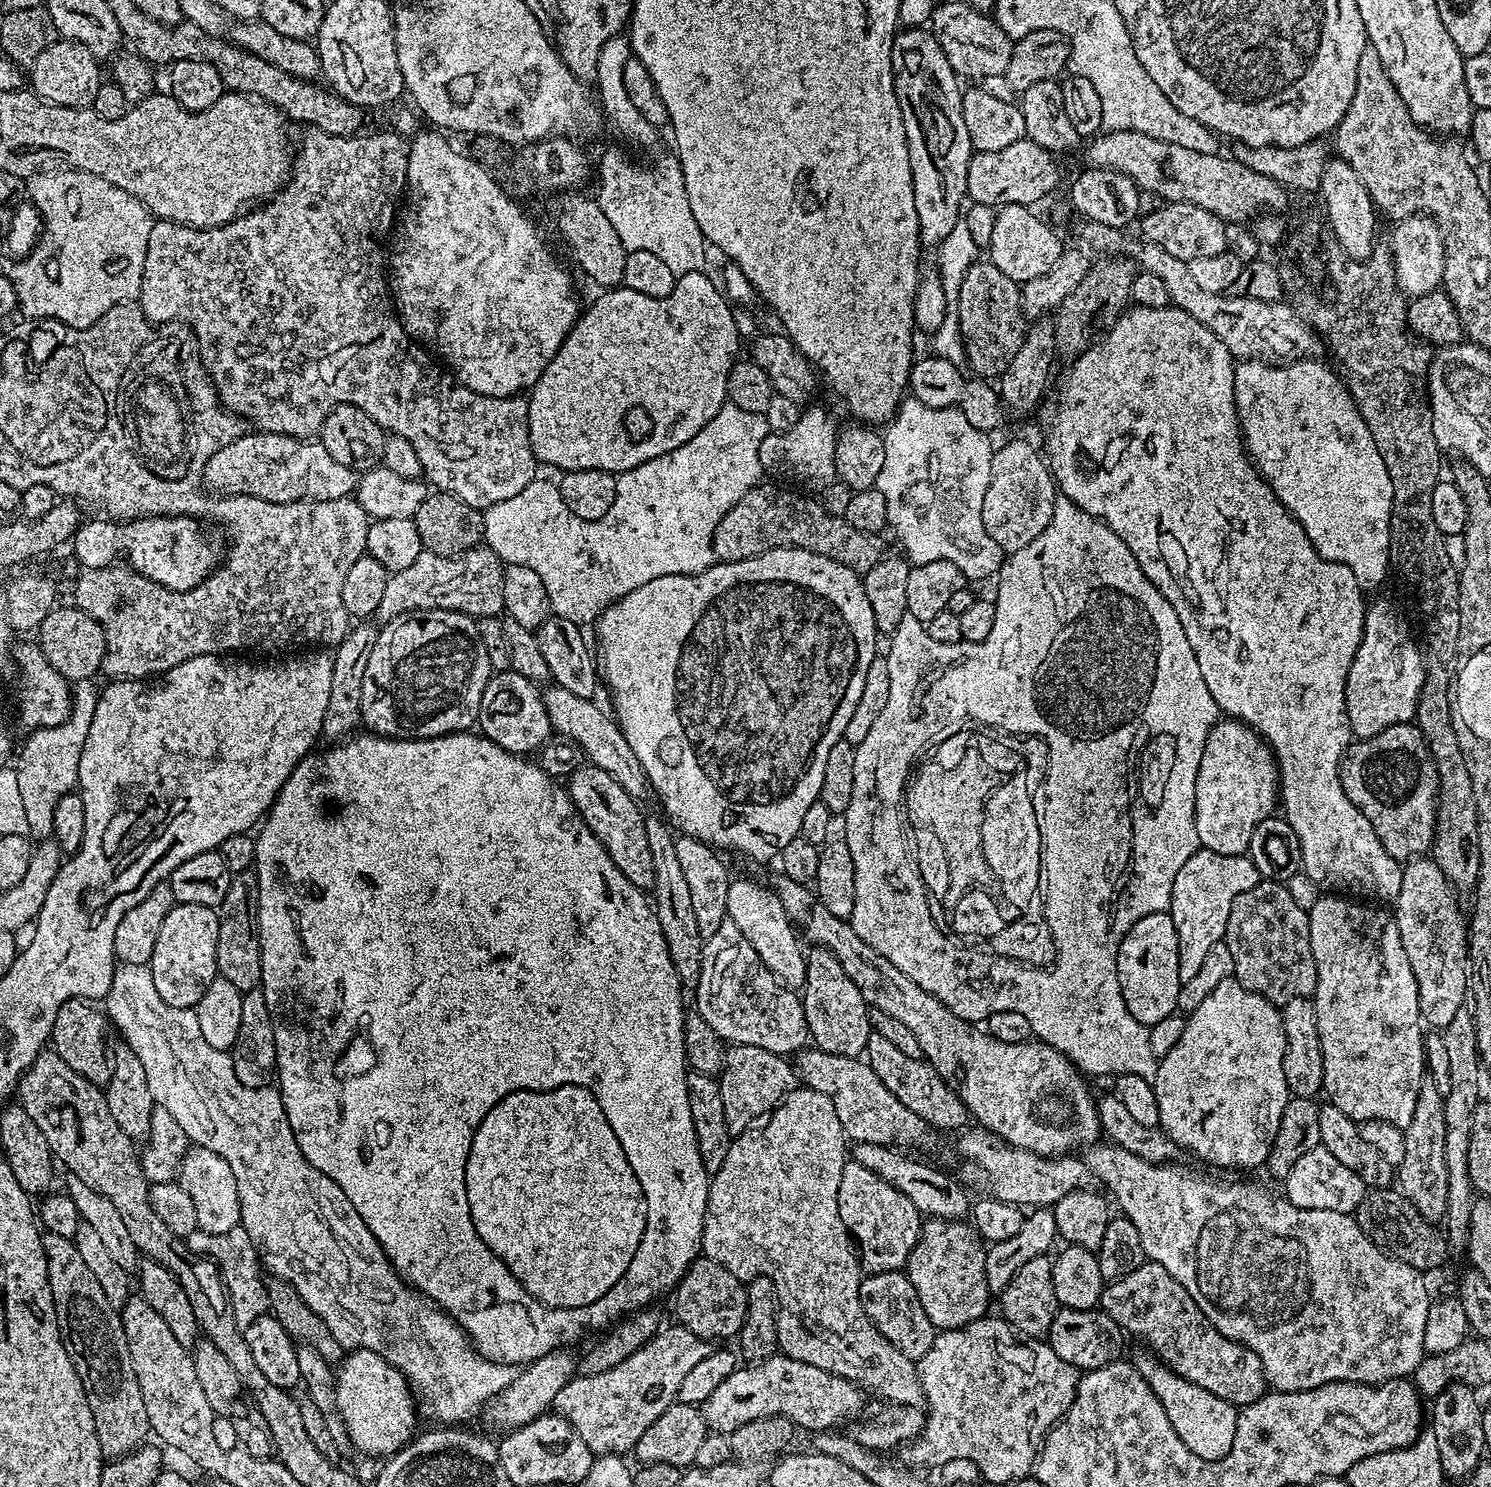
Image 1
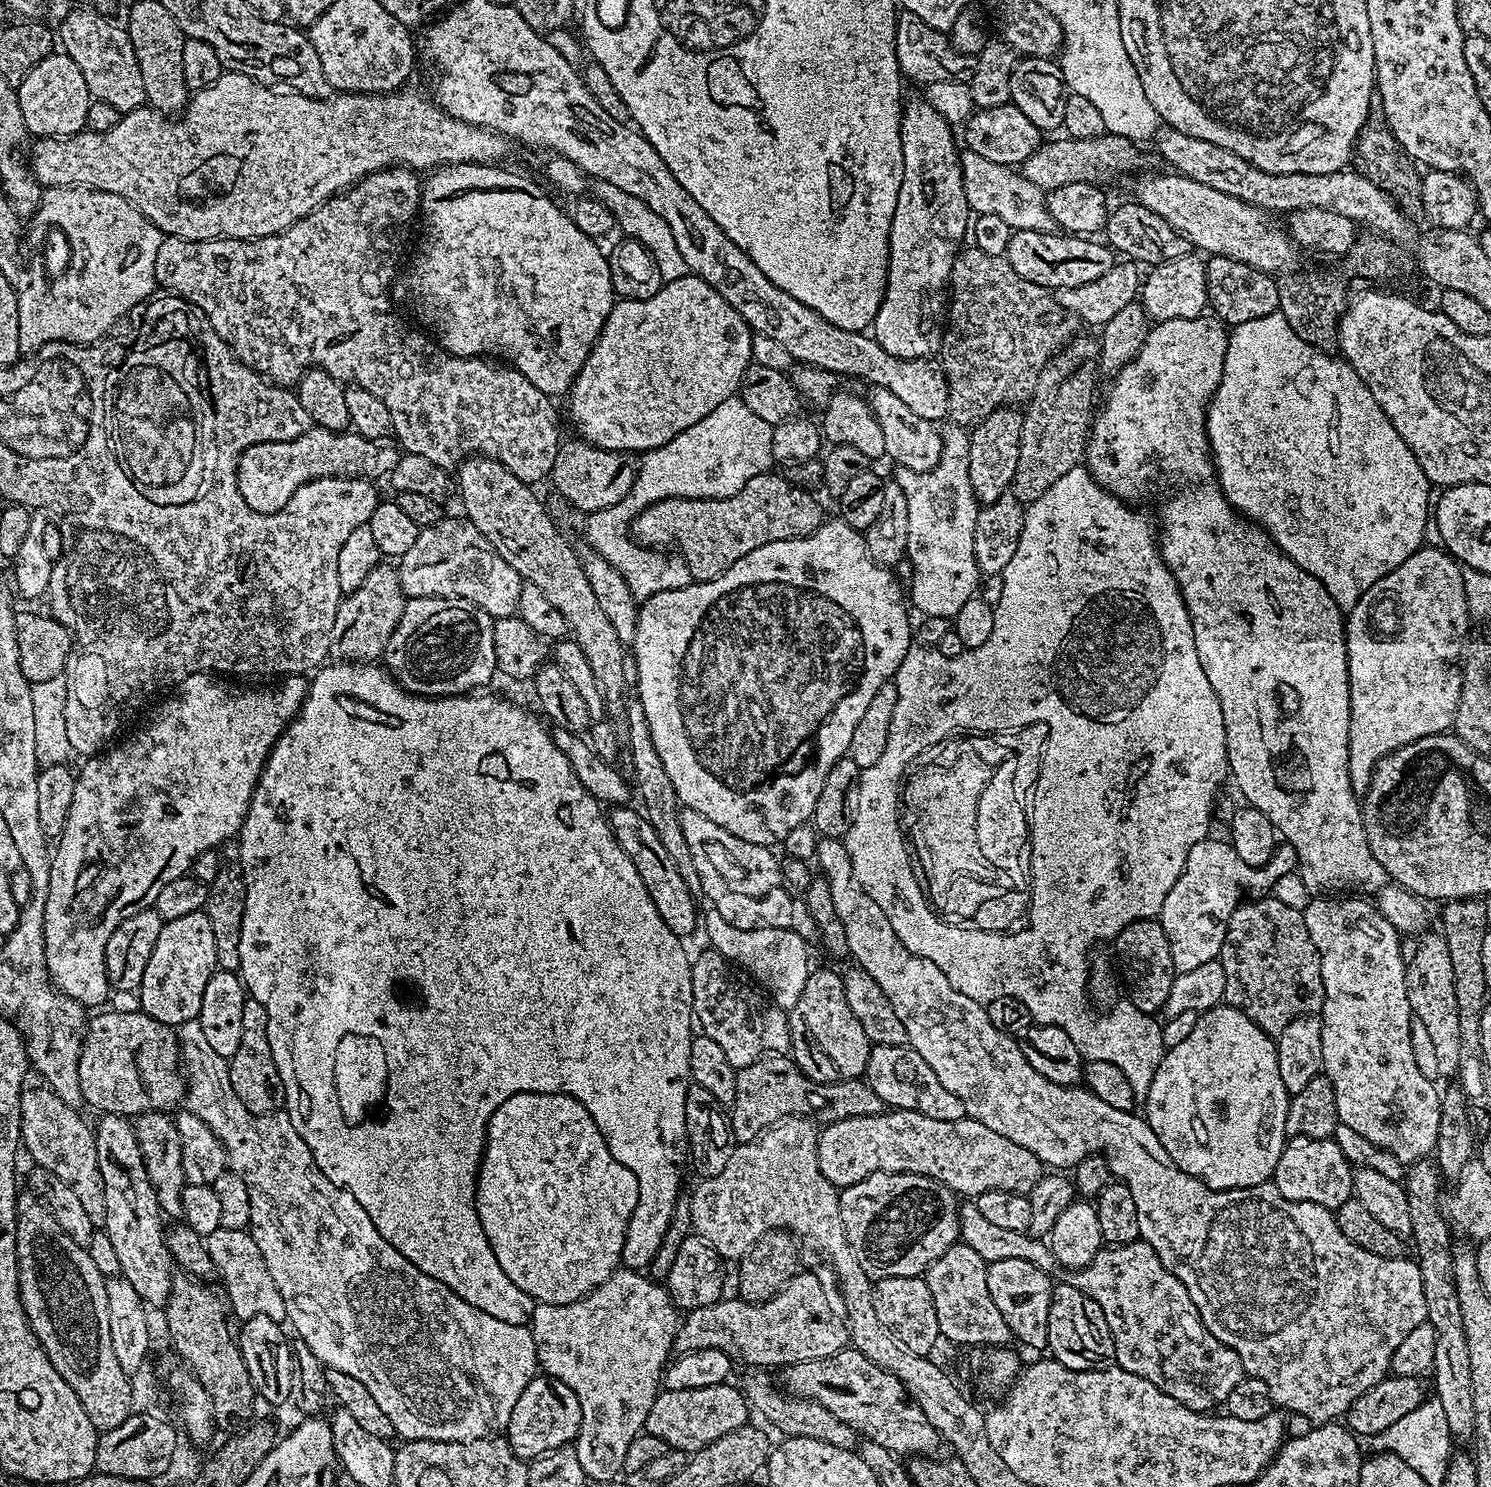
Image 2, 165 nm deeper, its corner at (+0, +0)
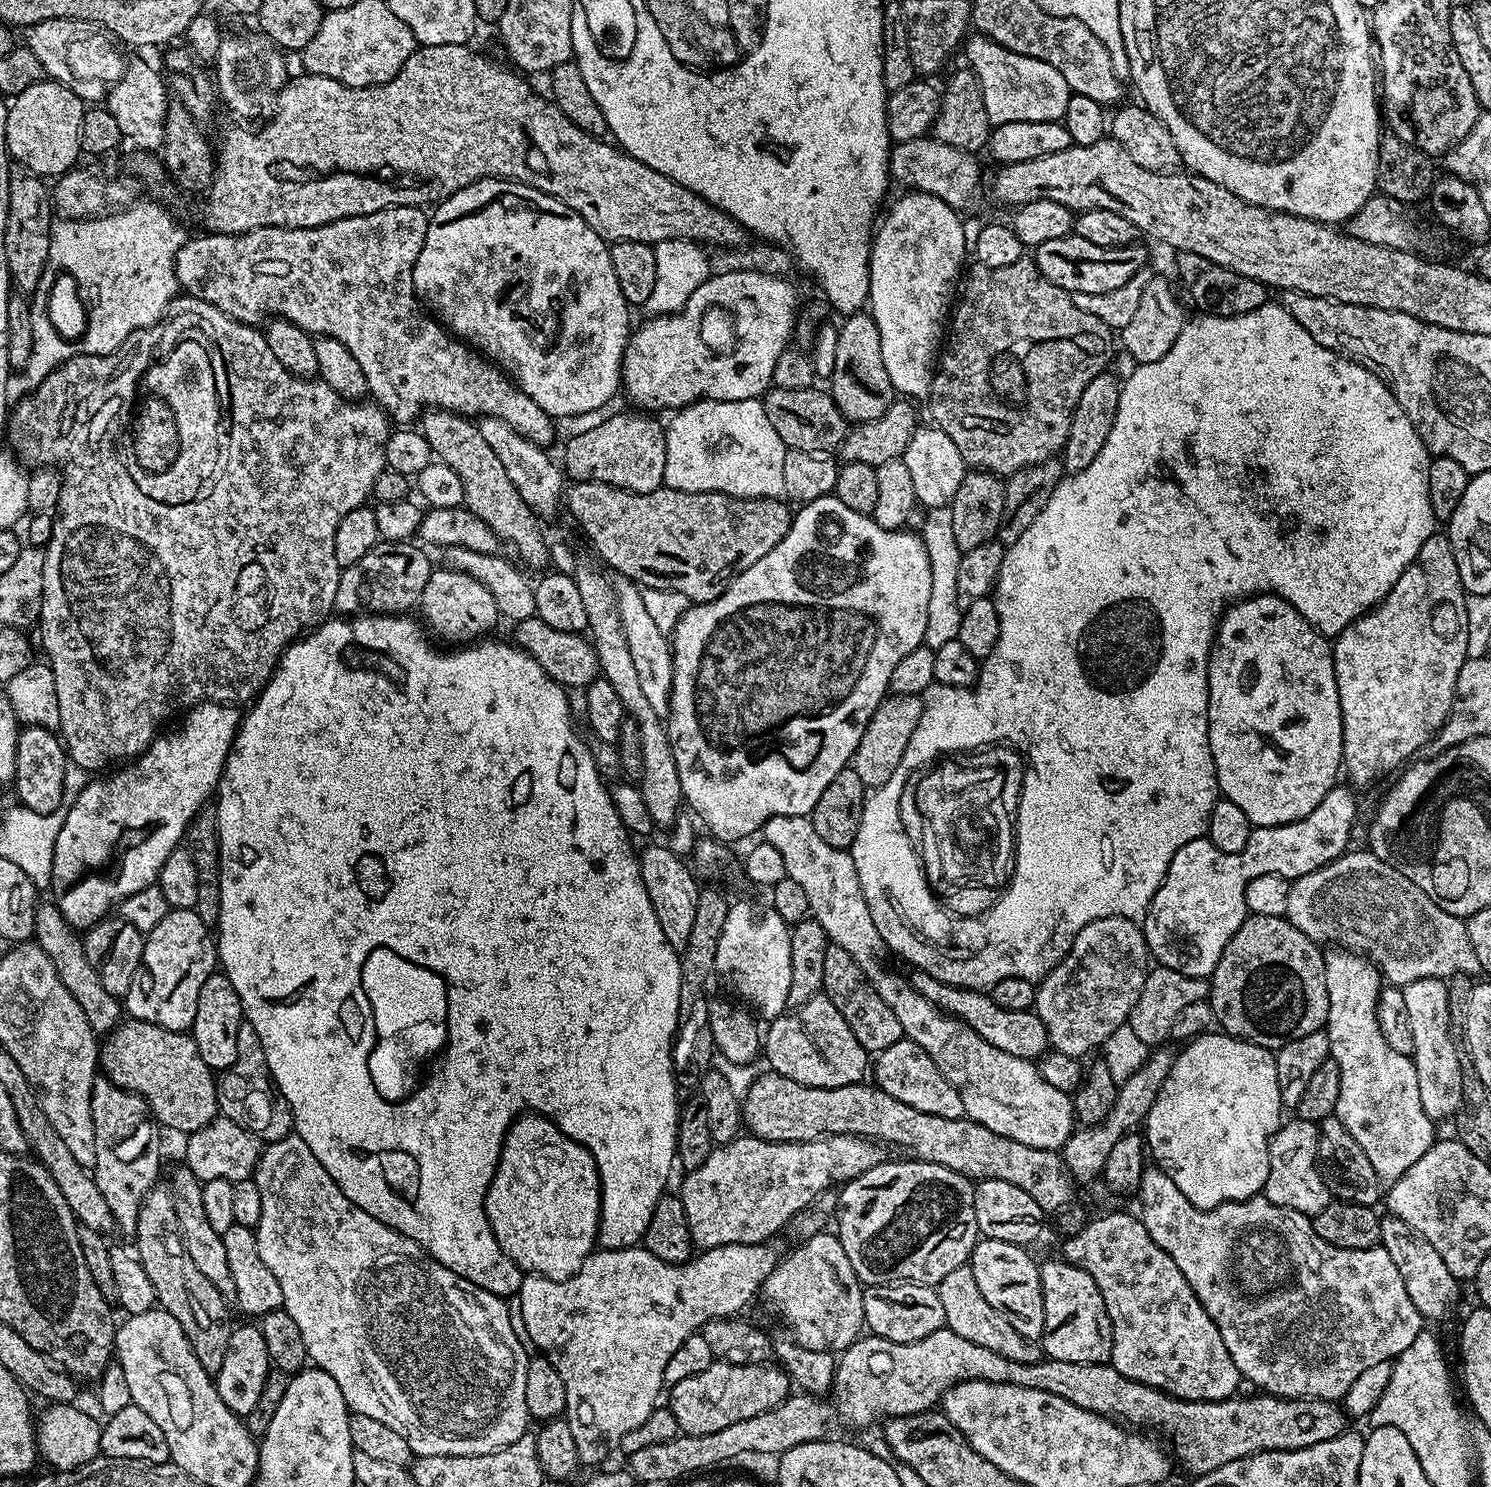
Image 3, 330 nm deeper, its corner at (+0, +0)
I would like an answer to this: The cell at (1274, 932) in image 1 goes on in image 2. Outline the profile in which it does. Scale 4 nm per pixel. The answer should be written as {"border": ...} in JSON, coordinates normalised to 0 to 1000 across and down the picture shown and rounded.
{"border":[[[852,601],[833,607],[828,612],[817,645],[820,647],[820,652],[822,652],[822,668],[820,675],[823,677],[833,679],[833,682],[836,682],[838,687],[843,689],[854,698],[863,693],[863,690],[865,690],[868,685],[879,683],[888,677],[885,640],[879,631],[879,625],[876,625],[875,615],[868,612],[868,609],[862,609],[857,607]]]}

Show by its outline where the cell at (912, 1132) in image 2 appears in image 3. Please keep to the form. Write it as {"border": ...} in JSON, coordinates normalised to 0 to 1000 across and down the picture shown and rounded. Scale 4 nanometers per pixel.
{"border":[[[497,763],[488,769],[478,771],[478,775],[474,779],[474,781],[471,781],[471,784],[468,784],[468,787],[461,789],[458,792],[459,794],[457,795],[456,800],[455,800],[456,808],[460,814],[460,822],[463,824],[463,833],[465,837],[467,840],[471,841],[487,838],[488,837],[512,837],[517,835],[520,829],[523,829],[525,826],[528,826],[531,818],[535,815],[538,814],[539,812],[545,812],[552,802],[556,801],[559,798],[565,798],[569,794],[581,790],[581,787],[594,782],[594,777],[593,777],[592,774],[594,775],[594,773],[588,767],[581,767],[579,764],[553,764],[549,767],[509,767],[508,765],[504,763]]]}

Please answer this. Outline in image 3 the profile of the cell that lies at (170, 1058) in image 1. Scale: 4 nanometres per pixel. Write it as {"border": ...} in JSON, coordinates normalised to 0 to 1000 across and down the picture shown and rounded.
{"border":[[[194,763],[188,767],[183,767],[175,774],[174,780],[172,782],[170,793],[173,798],[173,803],[176,803],[176,819],[170,826],[173,846],[178,849],[181,857],[186,859],[186,865],[189,865],[189,880],[203,896],[205,902],[206,914],[210,918],[219,921],[219,925],[227,929],[227,935],[229,940],[232,940],[234,948],[237,950],[244,951],[249,954],[258,957],[262,962],[272,967],[275,975],[280,980],[282,979],[323,979],[337,975],[354,962],[355,953],[353,948],[353,927],[355,912],[347,902],[347,897],[345,897],[345,892],[342,889],[341,877],[336,872],[329,870],[329,868],[323,868],[313,859],[304,857],[296,849],[294,849],[288,842],[284,841],[282,837],[278,837],[269,829],[264,828],[262,824],[254,822],[245,814],[237,811],[232,803],[219,790],[219,784],[211,779],[211,773],[203,768],[203,765]]]}

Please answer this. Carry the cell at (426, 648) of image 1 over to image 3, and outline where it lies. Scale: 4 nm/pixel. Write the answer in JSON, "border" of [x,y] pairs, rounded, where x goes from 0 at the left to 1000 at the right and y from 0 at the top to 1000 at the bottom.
{"border":[[[300,381],[293,381],[288,386],[288,391],[286,391],[286,397],[283,397],[280,412],[282,412],[281,414],[286,424],[290,428],[292,427],[294,430],[298,430],[300,434],[311,434],[327,428],[333,417],[336,416],[331,399],[329,399],[329,397],[323,394],[321,389],[315,389],[315,386]]]}

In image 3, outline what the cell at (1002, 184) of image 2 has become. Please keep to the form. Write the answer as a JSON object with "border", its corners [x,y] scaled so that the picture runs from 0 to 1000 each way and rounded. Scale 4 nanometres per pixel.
{"border":[[[622,90],[612,95],[599,96],[596,114],[598,120],[607,124],[607,127],[626,130],[638,140],[647,141],[657,132],[657,110],[655,108],[657,107],[653,103],[634,98],[634,95]]]}

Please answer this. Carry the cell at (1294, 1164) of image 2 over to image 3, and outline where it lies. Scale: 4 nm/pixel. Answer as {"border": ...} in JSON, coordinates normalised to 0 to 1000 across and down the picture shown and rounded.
{"border":[[[867,752],[865,756],[863,754],[853,763],[853,767],[850,769],[852,790],[848,796],[846,804],[852,808],[854,808],[854,811],[871,814],[875,818],[881,818],[887,814],[889,814],[891,810],[894,809],[895,804],[891,800],[885,784],[883,783],[883,777],[886,772],[884,769],[885,766],[883,754],[871,752]]]}

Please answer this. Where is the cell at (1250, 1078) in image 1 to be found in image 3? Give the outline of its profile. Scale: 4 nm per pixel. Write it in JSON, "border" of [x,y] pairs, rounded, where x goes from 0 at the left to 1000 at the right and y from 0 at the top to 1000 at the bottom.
{"border":[[[820,693],[807,694],[805,697],[801,697],[801,699],[796,700],[792,705],[794,705],[791,708],[790,707],[788,708],[785,722],[782,728],[779,728],[779,733],[777,733],[777,738],[774,738],[774,744],[771,744],[770,747],[769,772],[772,779],[773,777],[775,779],[773,780],[775,785],[779,786],[782,792],[785,792],[785,795],[787,795],[787,798],[790,798],[790,800],[793,800],[793,803],[795,803],[795,806],[798,806],[798,808],[804,812],[816,812],[820,810],[837,807],[840,804],[846,804],[849,792],[852,790],[850,769],[853,767],[853,763],[860,758],[860,753],[858,753],[860,743],[857,736],[857,717],[854,705],[839,702],[838,700],[832,699],[830,697],[824,697]]]}

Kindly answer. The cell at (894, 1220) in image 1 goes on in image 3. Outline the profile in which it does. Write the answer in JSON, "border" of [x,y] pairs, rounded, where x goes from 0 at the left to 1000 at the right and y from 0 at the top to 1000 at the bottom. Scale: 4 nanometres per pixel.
{"border":[[[606,779],[609,780],[596,779],[592,783],[581,787],[575,792],[569,794],[568,796],[563,800],[563,810],[561,812],[559,818],[559,829],[563,832],[565,841],[567,841],[567,846],[570,846],[570,851],[573,851],[573,857],[576,859],[577,864],[584,865],[586,863],[602,863],[608,862],[610,863],[621,863],[630,865],[632,859],[640,854],[647,852],[650,849],[652,839],[655,837],[656,829],[655,828],[655,820],[653,819],[653,796],[649,791],[643,790],[634,784],[622,783],[620,780],[614,779]]]}

